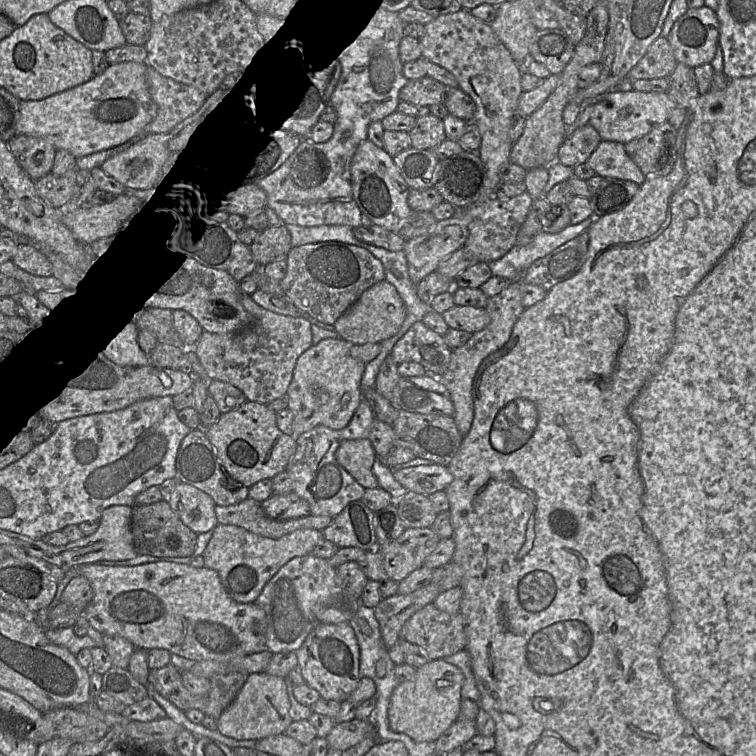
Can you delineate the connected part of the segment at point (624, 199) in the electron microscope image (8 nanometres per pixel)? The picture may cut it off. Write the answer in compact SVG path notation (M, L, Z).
M603 178L588 199L593 217L601 217L625 207L637 193L639 185L631 180Z

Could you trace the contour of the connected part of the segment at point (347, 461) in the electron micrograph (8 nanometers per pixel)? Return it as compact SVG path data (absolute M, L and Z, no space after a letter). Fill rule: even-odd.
M369 438L343 440L335 456L344 469L365 489L379 486L372 469L377 454Z

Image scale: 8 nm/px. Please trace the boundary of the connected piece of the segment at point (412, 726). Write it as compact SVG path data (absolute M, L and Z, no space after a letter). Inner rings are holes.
M443 659L430 660L416 668L415 676L400 682L391 695L388 708L390 729L406 734L415 742L435 742L458 718L463 683L462 671Z

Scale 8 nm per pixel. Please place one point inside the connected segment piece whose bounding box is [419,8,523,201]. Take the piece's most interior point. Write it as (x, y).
(466, 46)

